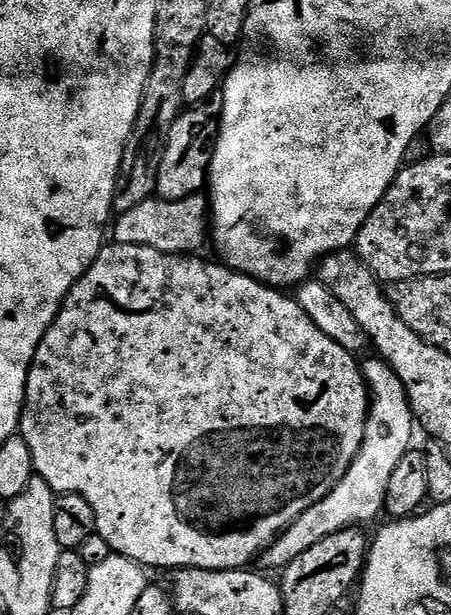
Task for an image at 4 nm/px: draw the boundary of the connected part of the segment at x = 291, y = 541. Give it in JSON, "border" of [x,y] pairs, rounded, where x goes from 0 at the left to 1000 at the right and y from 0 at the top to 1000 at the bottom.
{"border":[[[849,584],[805,589],[803,605],[807,623],[816,628],[820,641],[820,663],[816,668],[816,686],[807,702],[807,719],[785,746],[785,753],[758,772],[749,792],[732,798],[696,824],[687,824],[663,844],[639,860],[614,873],[605,886],[594,888],[581,901],[581,912],[588,912],[599,924],[612,928],[627,927],[670,896],[687,896],[696,883],[723,876],[741,865],[736,847],[745,850],[807,850],[816,834],[854,833],[851,811],[865,785],[865,772],[874,772],[874,759],[882,759],[891,740],[916,728],[914,691],[918,698],[918,673],[914,660],[905,655],[905,637],[882,616],[882,610],[863,597],[860,589]]]}

